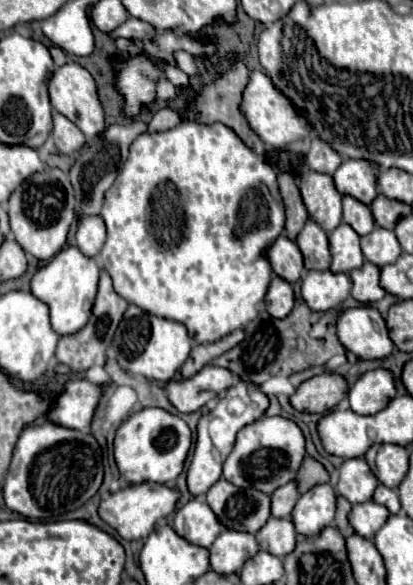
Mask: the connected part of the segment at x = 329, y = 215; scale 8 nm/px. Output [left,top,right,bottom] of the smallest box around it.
[299,169,341,233]

